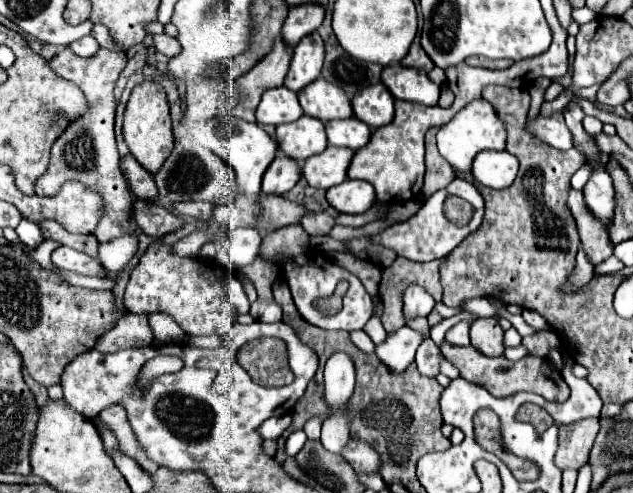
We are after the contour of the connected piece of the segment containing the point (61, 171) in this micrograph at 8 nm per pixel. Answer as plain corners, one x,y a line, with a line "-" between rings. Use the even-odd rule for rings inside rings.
64,49
60,55
56,55
50,61
50,67
64,79
74,81
82,93
88,99
90,113
82,117
82,121
74,121
62,137
52,147
50,153
50,165
46,173
36,183
36,195
40,197
52,197
56,195
66,181
80,181
82,185
92,187
104,201
104,213
94,229
94,237
98,243
110,241
114,237
122,237
132,227
132,197
126,185
126,179
122,177
122,171
118,167
118,149
114,139
114,113
116,113
116,101
114,101
114,83
120,75
120,71
126,65
126,55
100,49
92,57
80,57
72,53
70,49
-
126,189
126,191
124,191

